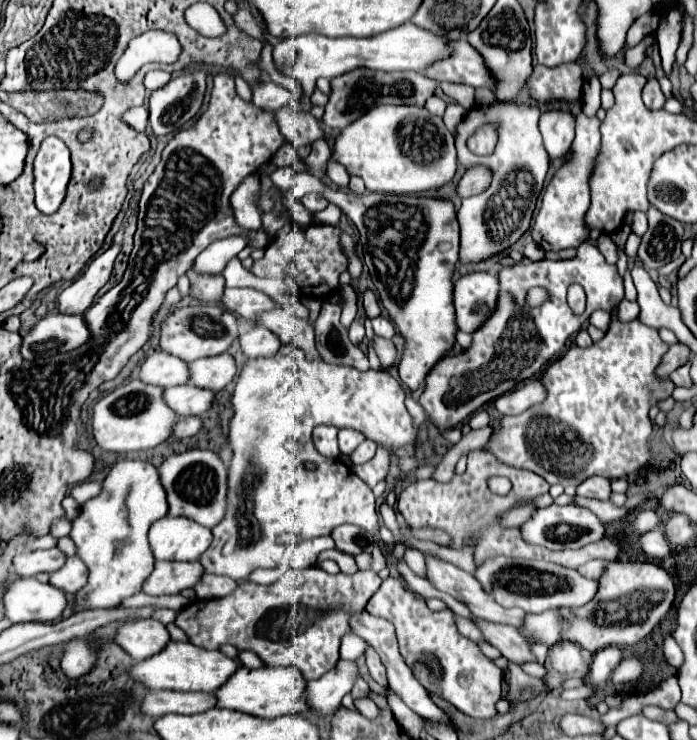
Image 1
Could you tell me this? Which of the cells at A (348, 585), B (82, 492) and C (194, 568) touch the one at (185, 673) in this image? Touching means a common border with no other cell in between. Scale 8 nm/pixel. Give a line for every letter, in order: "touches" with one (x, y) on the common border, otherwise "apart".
A: touches (201, 647)
B: apart
C: apart

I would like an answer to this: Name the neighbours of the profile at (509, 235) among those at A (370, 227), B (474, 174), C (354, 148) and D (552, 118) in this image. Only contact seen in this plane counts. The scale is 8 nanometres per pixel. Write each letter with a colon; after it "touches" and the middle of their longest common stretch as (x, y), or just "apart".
A: touches (460, 235)
B: touches (490, 182)
C: touches (456, 150)
D: touches (542, 138)

